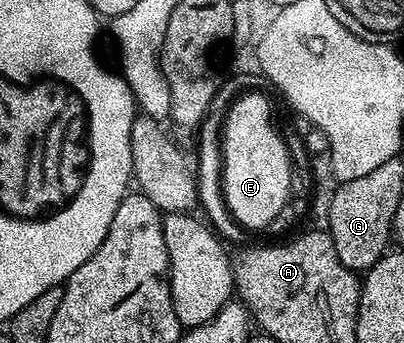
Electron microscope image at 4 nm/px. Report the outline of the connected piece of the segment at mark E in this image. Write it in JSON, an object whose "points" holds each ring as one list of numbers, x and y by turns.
{"points":[[244,93,227,108,222,128,222,190,225,202,243,228,264,229,279,210,286,206,291,196,291,171,288,147,277,124,272,124,272,111,268,108,268,99,264,95]]}

